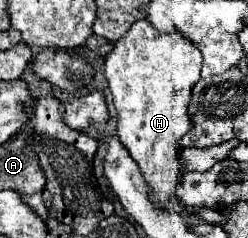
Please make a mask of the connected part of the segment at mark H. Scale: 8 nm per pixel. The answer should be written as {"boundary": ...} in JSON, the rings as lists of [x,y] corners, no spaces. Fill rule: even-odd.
{"boundary":[[[145,19],[135,21],[105,57],[105,77],[117,111],[117,137],[139,163],[149,187],[149,201],[163,211],[177,209],[173,203],[171,163],[177,159],[175,143],[191,129],[187,105],[191,87],[201,77],[201,63],[201,51],[189,39],[181,33],[157,31]]]}

